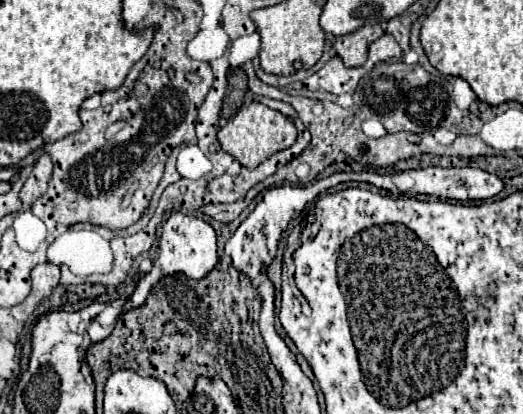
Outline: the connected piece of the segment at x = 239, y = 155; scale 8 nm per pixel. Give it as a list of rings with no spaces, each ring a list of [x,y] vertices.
[[[252,101],[244,103],[238,113],[228,119],[228,123],[218,131],[218,141],[226,153],[240,161],[240,165],[244,165],[246,169],[256,169],[264,159],[290,147],[296,141],[296,127],[280,111]]]

